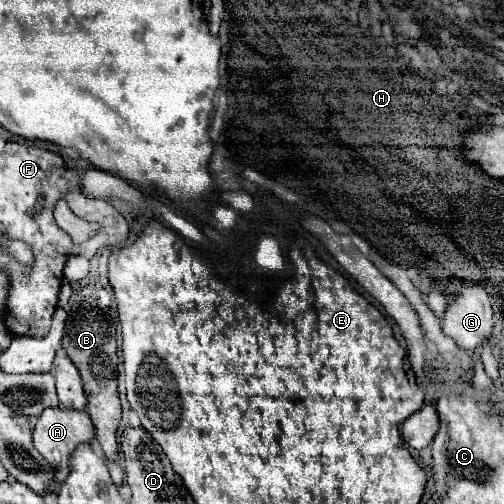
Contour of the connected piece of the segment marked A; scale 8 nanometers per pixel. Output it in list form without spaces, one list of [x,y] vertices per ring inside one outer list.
[[[48,408],[42,412],[42,416],[36,422],[36,428],[32,432],[32,442],[34,448],[46,458],[46,462],[56,470],[54,472],[54,482],[56,486],[62,484],[62,480],[68,476],[68,456],[70,452],[82,444],[88,442],[94,436],[94,426],[90,422],[90,416],[86,412],[76,412],[76,410],[62,410],[62,408]]]

